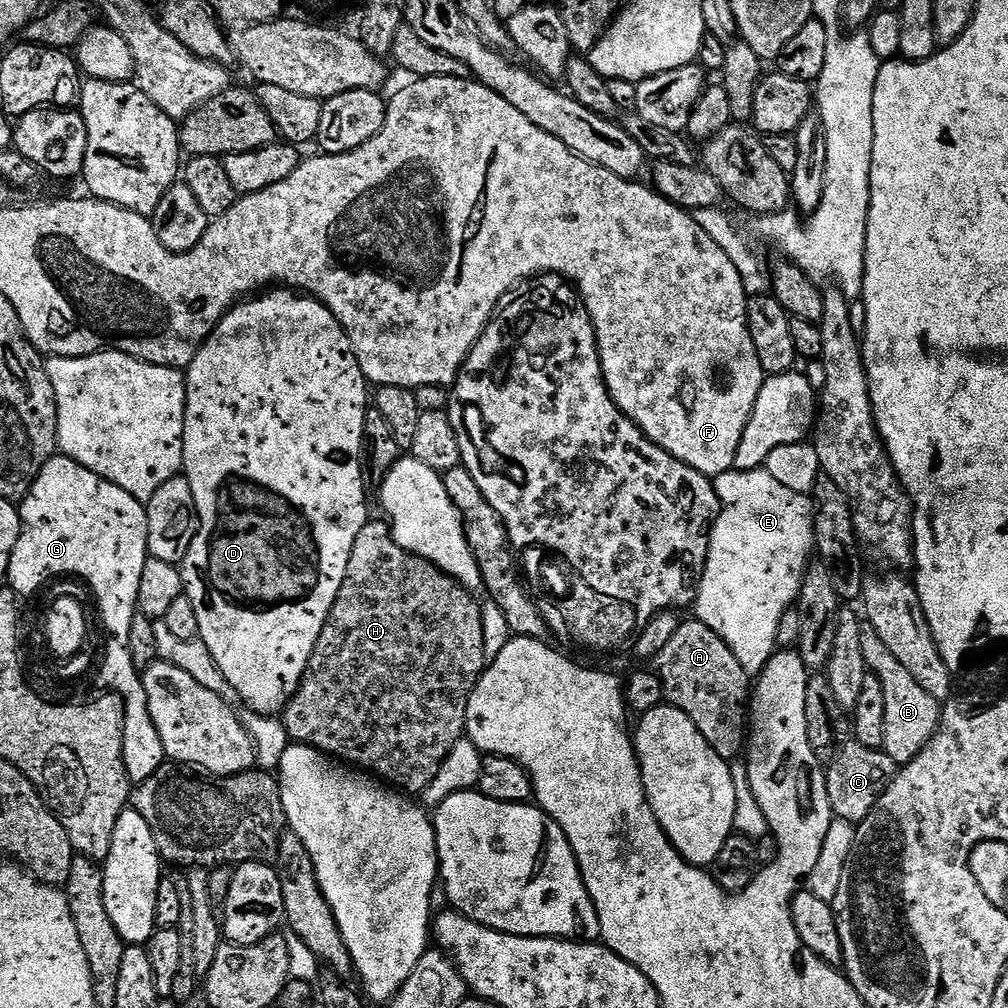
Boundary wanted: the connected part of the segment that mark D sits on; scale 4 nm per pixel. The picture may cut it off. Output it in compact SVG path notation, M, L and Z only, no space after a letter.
M287 286L273 287L229 310L205 338L194 362L188 364L184 385L186 410L182 474L190 482L190 490L194 490L194 506L200 519L198 534L180 568L184 595L190 598L198 617L198 639L204 643L206 650L210 650L229 689L237 692L244 699L245 706L253 708L256 716L276 716L283 713L300 689L310 654L314 654L322 626L326 626L330 610L338 598L338 590L342 590L350 550L354 550L354 538L358 538L362 526L370 519L368 508L364 505L366 493L360 465L364 458L364 419L370 407L370 385L364 379L350 338L338 318L330 314L321 300Z

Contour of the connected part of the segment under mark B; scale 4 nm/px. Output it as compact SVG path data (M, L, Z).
M869 626L862 630L862 658L866 658L868 671L876 675L878 682L882 682L882 694L886 694L886 738L882 750L894 758L897 766L909 764L940 727L941 701L922 690L913 675L890 654L889 647Z

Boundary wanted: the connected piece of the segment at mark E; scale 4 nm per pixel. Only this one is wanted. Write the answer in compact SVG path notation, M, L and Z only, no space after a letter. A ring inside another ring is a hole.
M735 470L723 472L721 476L715 477L714 483L716 493L720 499L720 511L717 512L712 525L712 535L708 537L708 557L704 563L704 572L700 575L700 587L696 590L696 599L694 601L696 612L694 612L694 616L695 619L701 620L706 626L710 626L710 630L714 630L714 634L718 634L718 638L722 638L722 642L726 642L726 646L730 646L730 650L734 650L738 662L742 662L742 670L746 670L749 677L756 678L759 677L760 671L764 669L773 652L777 651L776 635L778 634L778 622L781 621L782 614L797 603L800 595L804 572L814 556L816 514L811 499L805 493L795 492L787 488L787 486L781 486L776 479L770 478L770 474L763 470L755 472L737 472Z

